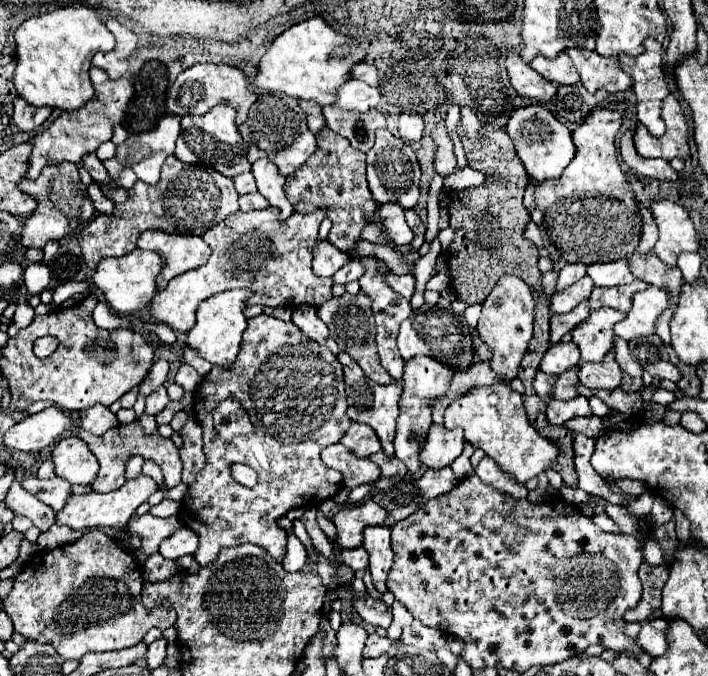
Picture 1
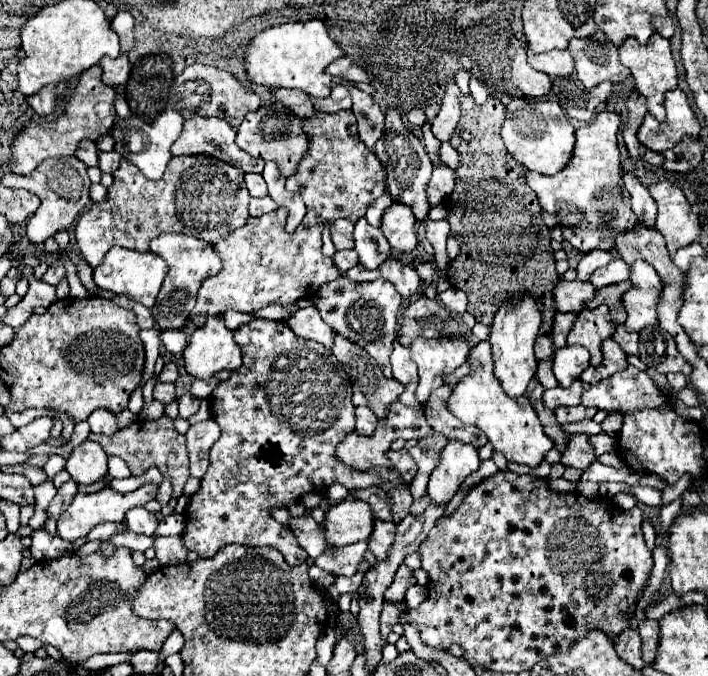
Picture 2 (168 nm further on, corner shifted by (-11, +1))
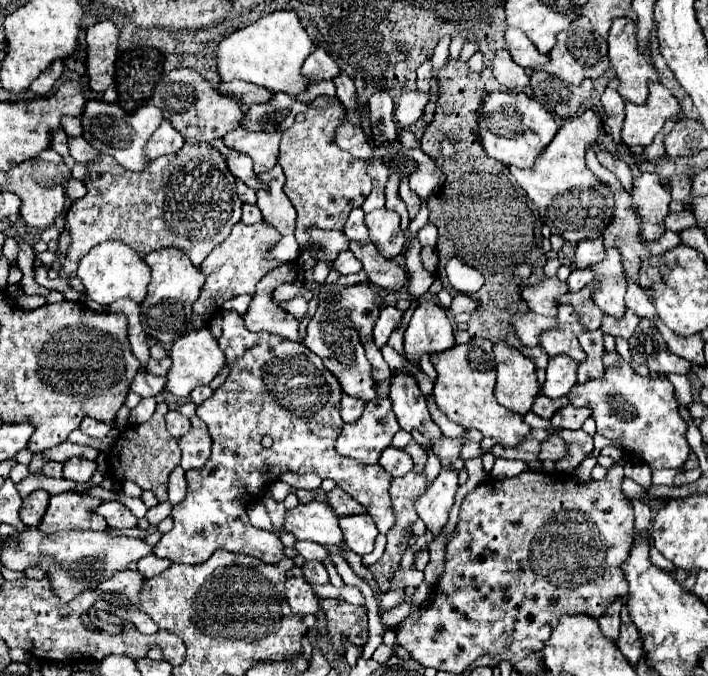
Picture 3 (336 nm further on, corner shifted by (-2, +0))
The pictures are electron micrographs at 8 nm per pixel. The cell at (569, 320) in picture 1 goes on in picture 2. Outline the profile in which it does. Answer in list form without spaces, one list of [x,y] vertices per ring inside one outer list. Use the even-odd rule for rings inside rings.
[[[557,313],[553,321],[553,343],[555,347],[563,347],[567,341],[567,333],[571,331],[571,325],[575,323],[575,313]]]

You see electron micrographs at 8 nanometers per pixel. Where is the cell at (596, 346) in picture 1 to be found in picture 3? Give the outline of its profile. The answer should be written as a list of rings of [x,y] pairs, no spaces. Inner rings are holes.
[[[568,304],[558,306],[558,316],[556,318],[558,318],[558,326],[540,334],[540,348],[550,358],[554,358],[558,354],[566,354],[580,364],[586,358],[586,354],[578,344],[578,334],[584,332],[584,330],[582,330],[582,326],[576,318],[574,308],[568,306]]]

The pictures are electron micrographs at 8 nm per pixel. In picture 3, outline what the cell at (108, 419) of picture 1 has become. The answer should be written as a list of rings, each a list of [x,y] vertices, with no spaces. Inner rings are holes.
[[[84,418],[82,424],[80,424],[80,430],[86,434],[86,436],[92,436],[92,438],[104,438],[108,432],[110,432],[112,424],[106,424],[106,422],[98,422],[94,418]]]

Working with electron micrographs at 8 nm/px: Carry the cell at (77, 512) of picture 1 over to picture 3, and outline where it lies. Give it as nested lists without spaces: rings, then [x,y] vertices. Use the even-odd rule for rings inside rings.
[[[74,492],[50,496],[50,504],[38,528],[48,536],[62,530],[106,530],[106,520],[92,512],[98,502],[98,498]]]

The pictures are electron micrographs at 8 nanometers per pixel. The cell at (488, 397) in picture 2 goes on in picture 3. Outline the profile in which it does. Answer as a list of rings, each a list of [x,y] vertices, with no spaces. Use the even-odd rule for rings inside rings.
[[[472,338],[468,344],[452,346],[442,354],[434,354],[430,362],[434,364],[438,378],[434,382],[434,398],[438,408],[456,424],[464,428],[476,428],[484,436],[492,436],[500,446],[518,446],[530,432],[530,426],[524,424],[522,416],[506,410],[494,398],[496,384],[496,362],[492,342],[484,338]]]

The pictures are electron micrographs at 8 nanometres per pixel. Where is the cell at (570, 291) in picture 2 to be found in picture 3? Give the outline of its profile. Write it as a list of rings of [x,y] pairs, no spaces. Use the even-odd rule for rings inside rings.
[[[546,278],[536,286],[524,288],[522,300],[528,304],[532,312],[542,314],[542,316],[554,316],[558,312],[556,298],[566,292],[568,292],[566,282],[560,282],[558,278]]]

